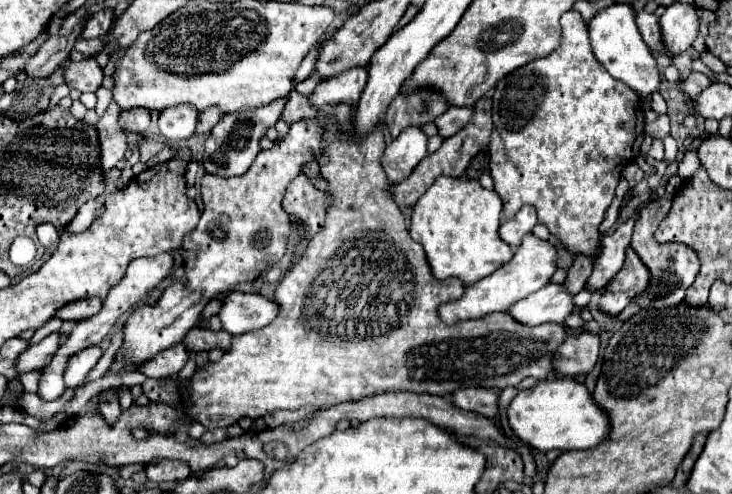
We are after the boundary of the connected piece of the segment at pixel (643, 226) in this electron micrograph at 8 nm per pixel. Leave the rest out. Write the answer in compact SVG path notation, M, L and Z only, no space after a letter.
M660 205L644 207L640 211L640 219L634 225L634 235L632 235L632 241L630 241L630 245L638 253L640 261L650 269L650 285L634 299L634 303L640 305L640 309L650 309L650 305L654 309L680 305L680 301L686 295L686 289L692 285L692 281L694 281L694 277L698 275L698 269L700 269L700 261L698 261L698 255L694 253L694 249L690 249L686 245L678 245L678 243L660 245L660 243L654 241L652 233L660 225L662 217L666 217L666 211Z

